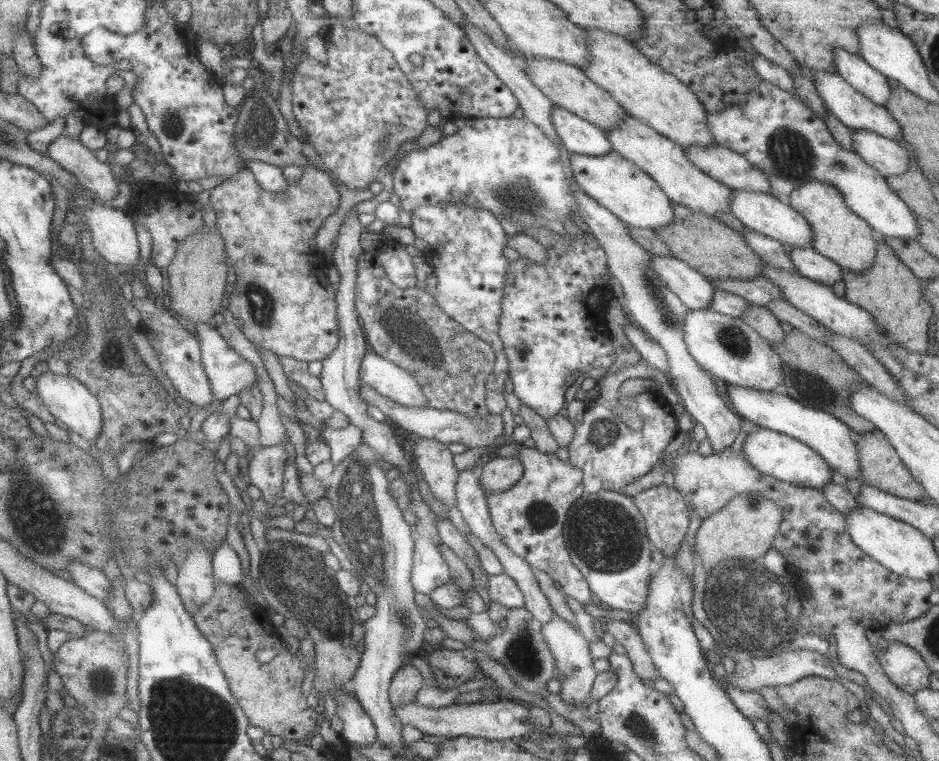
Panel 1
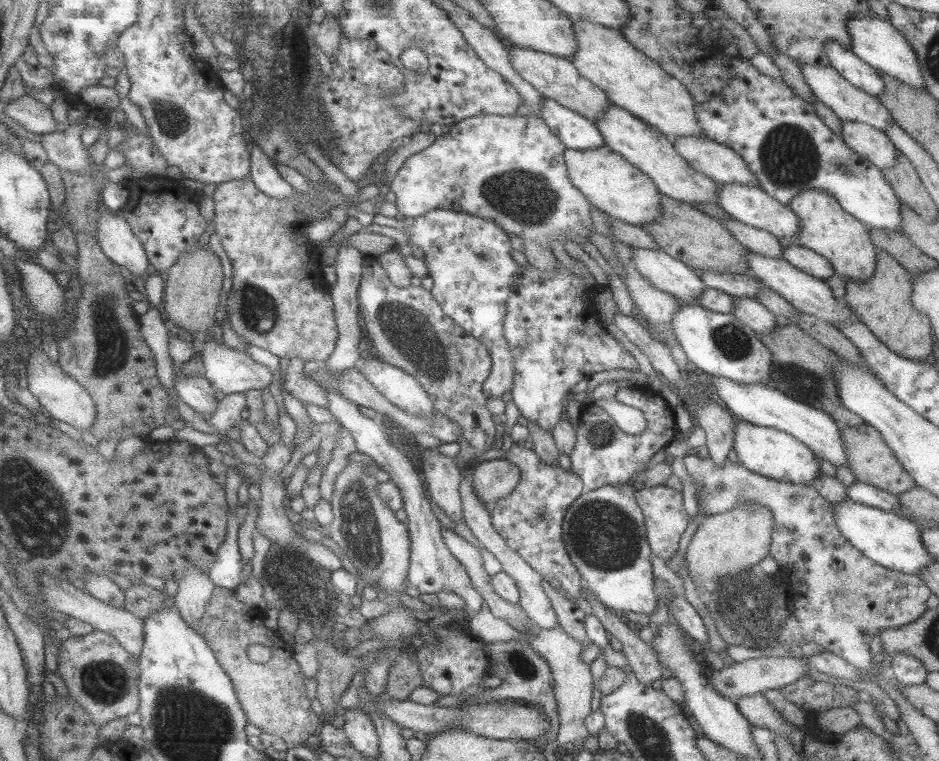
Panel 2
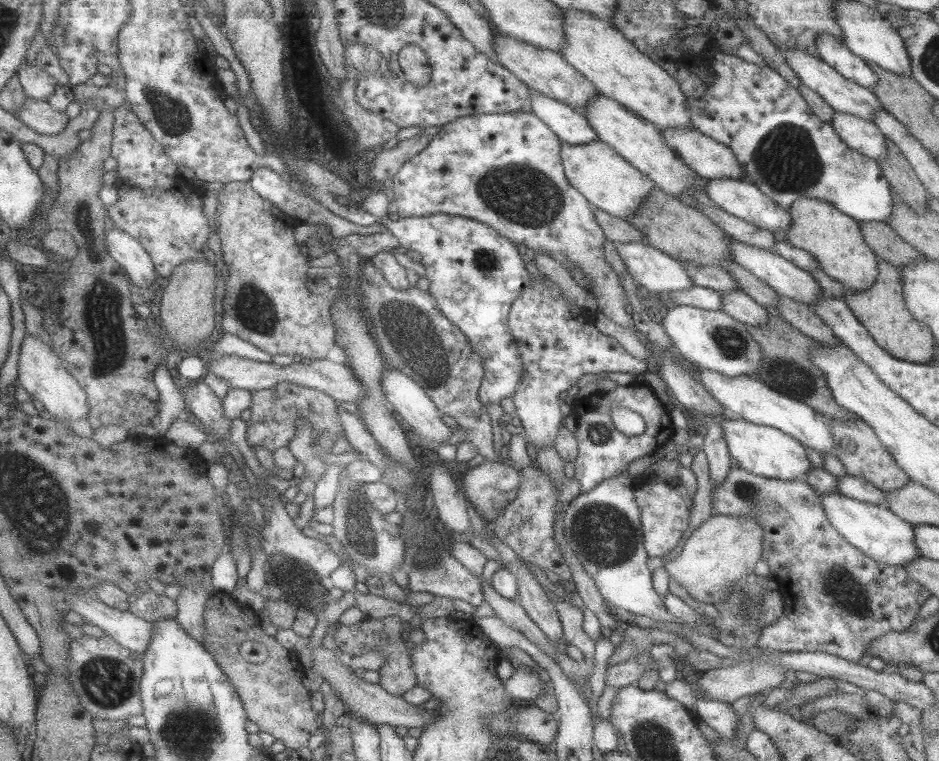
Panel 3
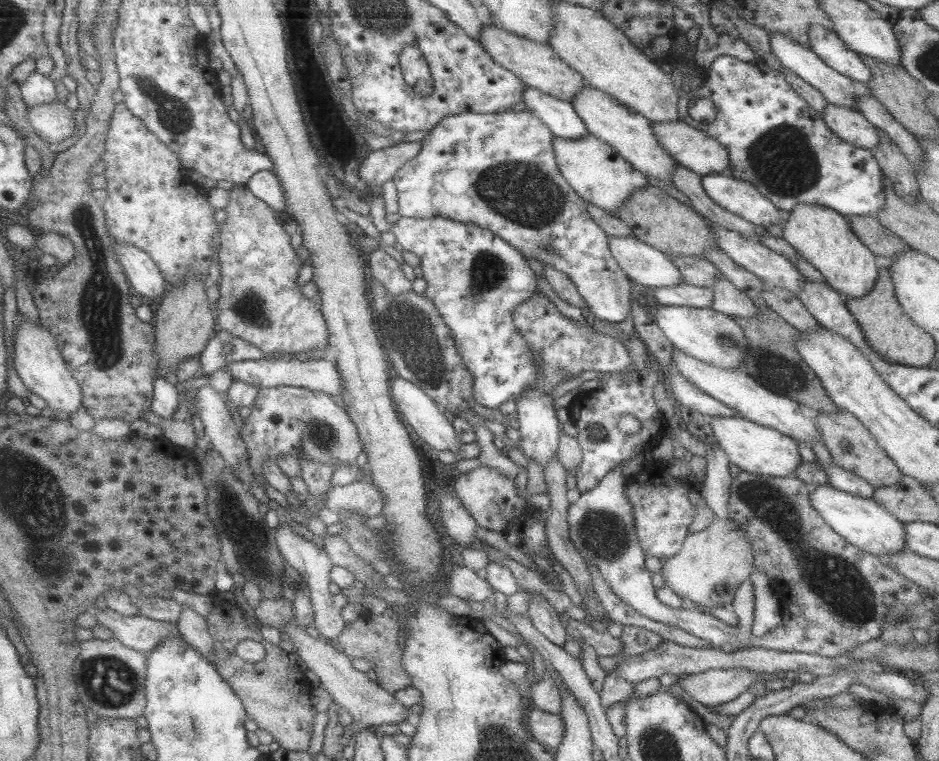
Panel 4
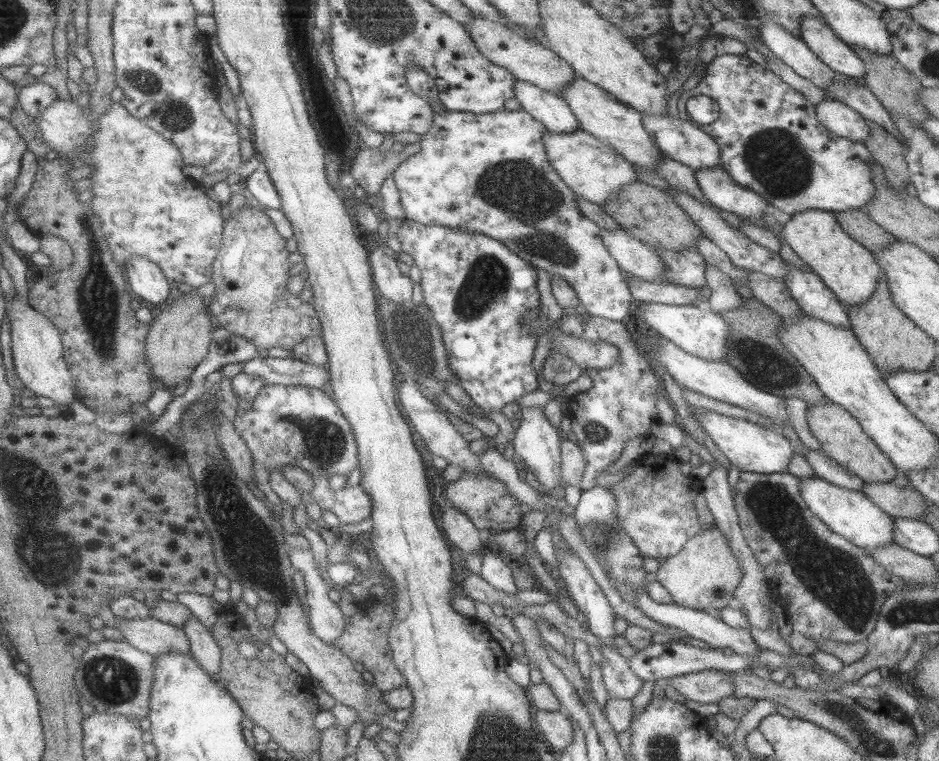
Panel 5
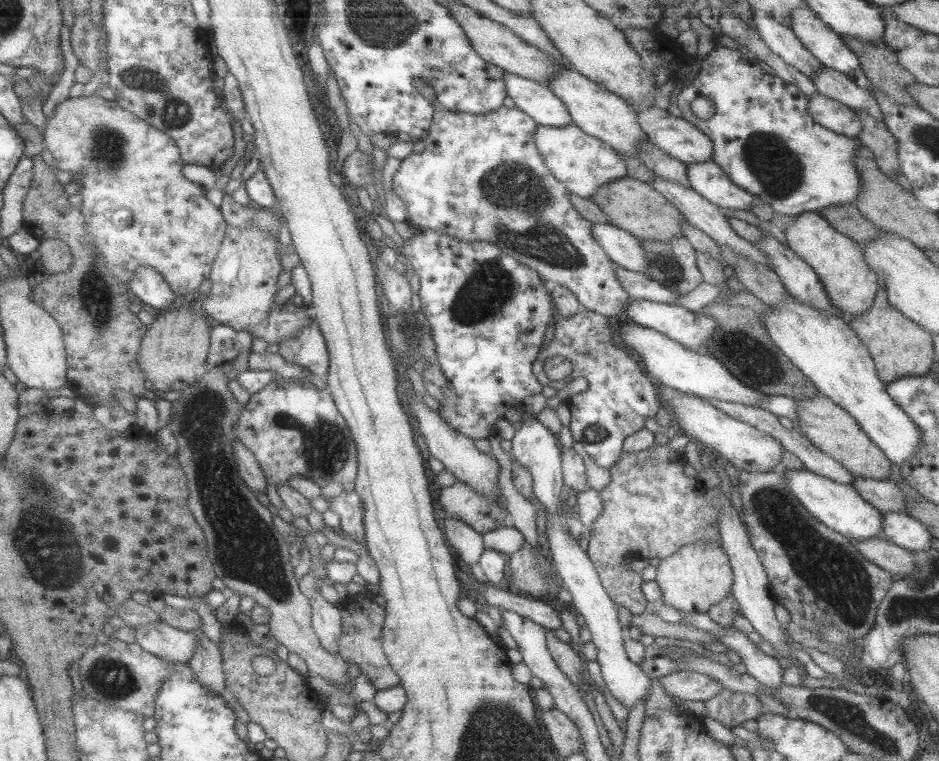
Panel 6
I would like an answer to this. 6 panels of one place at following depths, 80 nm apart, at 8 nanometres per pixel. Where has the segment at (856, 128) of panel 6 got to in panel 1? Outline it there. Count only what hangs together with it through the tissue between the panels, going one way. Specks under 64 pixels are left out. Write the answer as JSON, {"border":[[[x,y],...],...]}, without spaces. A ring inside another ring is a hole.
{"border":[[[865,129],[850,130],[850,137],[853,151],[882,177],[898,175],[907,170],[907,163],[911,160],[897,142]]]}

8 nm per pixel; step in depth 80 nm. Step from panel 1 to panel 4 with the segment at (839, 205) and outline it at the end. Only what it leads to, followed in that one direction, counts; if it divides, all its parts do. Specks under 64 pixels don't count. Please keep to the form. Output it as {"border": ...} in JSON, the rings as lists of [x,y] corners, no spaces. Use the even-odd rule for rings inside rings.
{"border":[[[796,204],[783,224],[781,238],[821,273],[832,290],[845,298],[857,299],[873,289],[878,277],[875,255],[855,236],[845,215],[826,206]]]}

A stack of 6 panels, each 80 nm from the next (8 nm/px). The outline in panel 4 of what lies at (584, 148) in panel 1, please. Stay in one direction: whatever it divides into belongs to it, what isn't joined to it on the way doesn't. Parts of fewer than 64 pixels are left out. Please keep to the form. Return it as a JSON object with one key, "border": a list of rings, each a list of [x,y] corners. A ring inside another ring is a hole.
{"border":[[[535,88],[523,90],[525,110],[536,116],[552,132],[552,136],[577,140],[587,129],[569,101],[544,94]]]}

